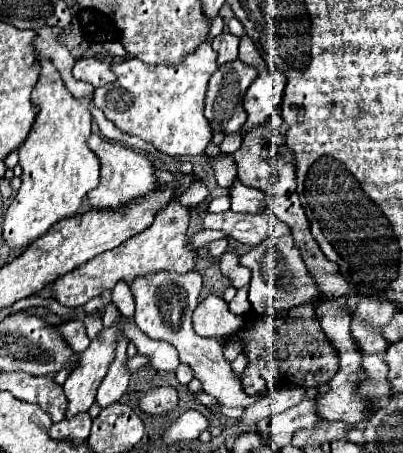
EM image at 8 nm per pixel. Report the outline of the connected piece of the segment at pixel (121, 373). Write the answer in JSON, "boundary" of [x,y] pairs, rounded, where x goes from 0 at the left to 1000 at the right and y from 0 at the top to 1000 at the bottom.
{"boundary":[[[300,753],[300,762],[290,766],[290,792],[280,797],[280,806],[270,810],[270,823],[261,828],[261,837],[246,850],[241,863],[241,890],[246,898],[261,898],[280,885],[295,885],[295,876],[310,868],[315,845],[320,845],[320,819],[310,815],[310,770],[315,770],[320,753]]]}

